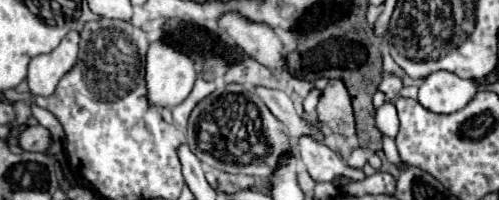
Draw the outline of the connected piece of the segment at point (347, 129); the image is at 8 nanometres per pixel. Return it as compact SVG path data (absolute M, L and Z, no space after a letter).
M329 80L329 84L321 90L319 104L317 104L317 118L325 126L329 126L333 134L339 134L345 138L355 134L351 98L341 80Z

